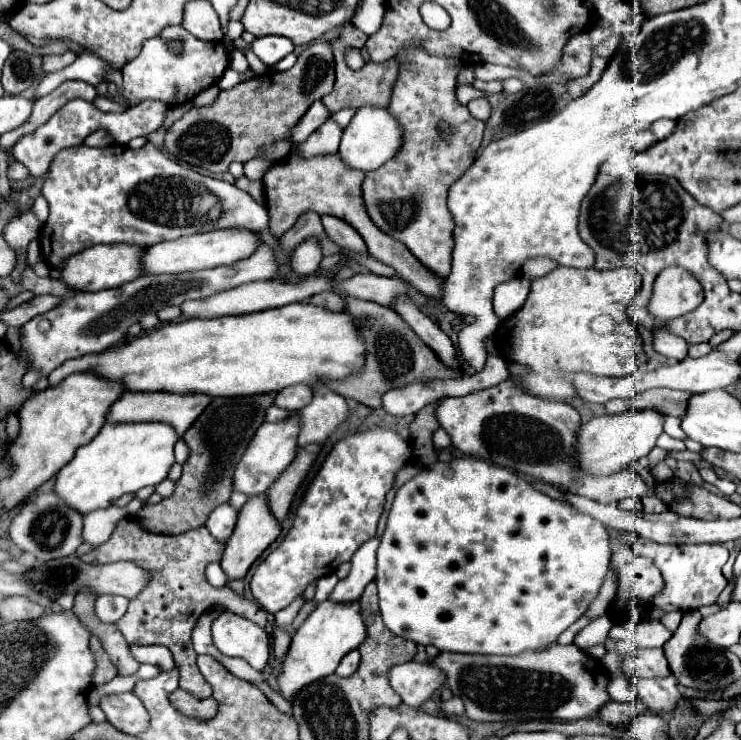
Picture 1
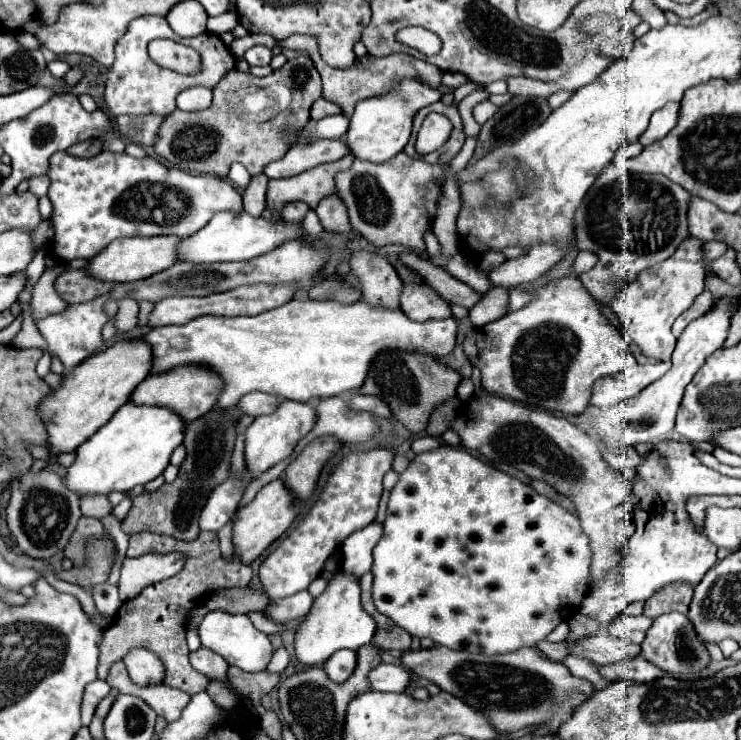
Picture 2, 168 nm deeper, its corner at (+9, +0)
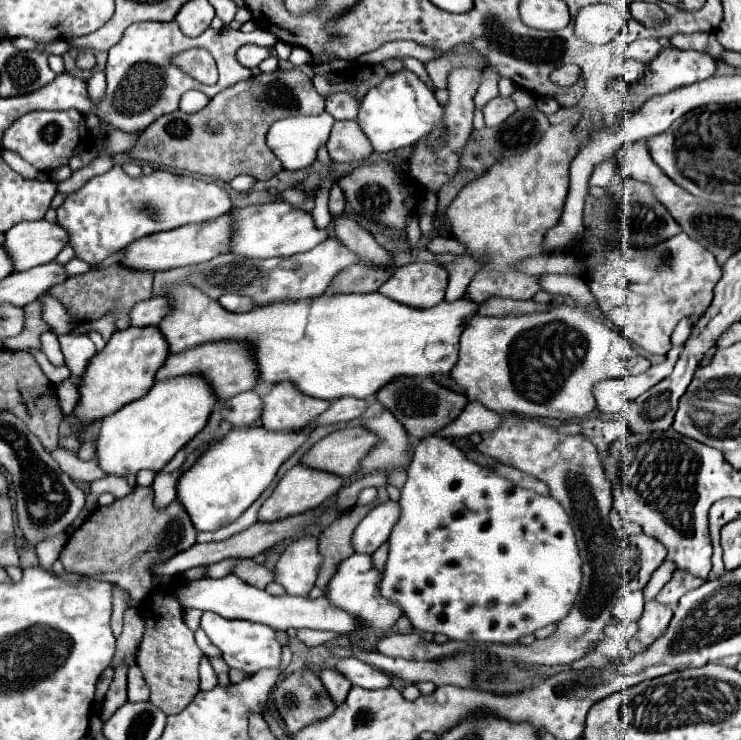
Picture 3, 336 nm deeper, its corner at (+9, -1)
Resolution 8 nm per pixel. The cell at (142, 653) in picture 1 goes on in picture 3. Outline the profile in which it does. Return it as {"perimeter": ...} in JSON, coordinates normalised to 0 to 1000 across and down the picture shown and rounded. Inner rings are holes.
{"perimeter":[[[185,899],[174,901],[171,909],[171,934],[174,934],[174,947],[198,947],[201,945],[201,928],[196,923],[193,909],[188,907]]]}

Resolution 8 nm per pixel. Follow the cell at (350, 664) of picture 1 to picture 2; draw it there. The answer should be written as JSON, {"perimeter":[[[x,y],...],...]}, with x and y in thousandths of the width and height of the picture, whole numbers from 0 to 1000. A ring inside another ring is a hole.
{"perimeter":[[[455,878],[439,897],[436,897],[436,905],[441,908],[441,914],[452,922],[452,924],[460,924],[463,919],[468,919],[476,905],[482,900],[482,884],[474,881],[474,878]]]}

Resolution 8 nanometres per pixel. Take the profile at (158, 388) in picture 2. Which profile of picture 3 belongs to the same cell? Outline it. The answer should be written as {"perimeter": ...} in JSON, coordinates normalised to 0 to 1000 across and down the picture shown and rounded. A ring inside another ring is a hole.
{"perimeter":[[[282,464],[279,469],[263,469],[263,474],[247,474],[247,480],[228,480],[223,493],[212,501],[212,515],[223,515],[244,507],[271,507],[293,542],[301,545],[320,531],[336,528],[344,523],[344,491],[339,491],[339,480],[328,474],[328,469],[317,469],[317,464]]]}

